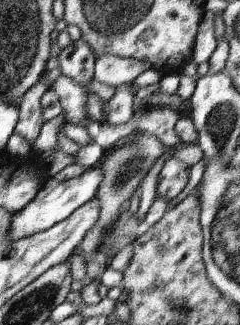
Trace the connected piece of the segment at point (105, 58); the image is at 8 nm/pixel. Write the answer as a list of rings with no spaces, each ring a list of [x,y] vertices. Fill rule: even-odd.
[[[95,51],[95,81],[117,87],[123,83],[135,81],[135,77],[143,71],[147,71],[147,63],[137,61],[137,59],[121,59],[115,55],[103,55],[101,51]]]

